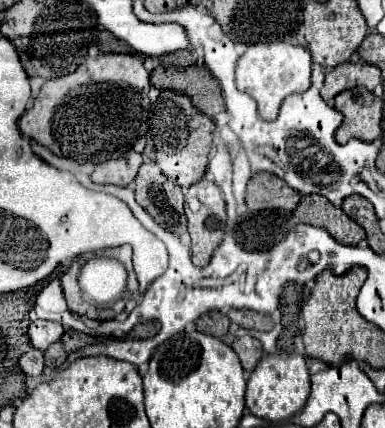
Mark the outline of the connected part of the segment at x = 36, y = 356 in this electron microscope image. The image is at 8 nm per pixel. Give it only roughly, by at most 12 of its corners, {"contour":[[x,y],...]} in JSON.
{"contour":[[36,348],[20,358],[24,374],[40,376],[44,356]]}

